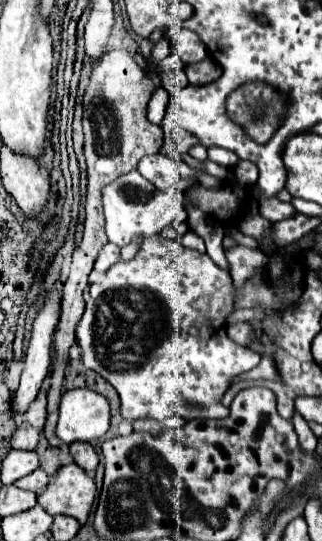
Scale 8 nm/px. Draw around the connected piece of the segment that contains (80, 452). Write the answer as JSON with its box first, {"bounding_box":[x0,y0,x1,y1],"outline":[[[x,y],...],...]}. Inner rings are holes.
{"bounding_box":[70,443,98,473],"outline":[[[72,443],[70,453],[74,457],[74,463],[80,465],[84,471],[94,473],[98,467],[98,455],[90,443]]]}

